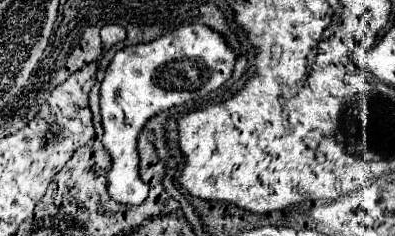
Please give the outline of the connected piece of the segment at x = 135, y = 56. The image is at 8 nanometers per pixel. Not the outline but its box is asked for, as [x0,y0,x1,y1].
[101,23,237,205]

